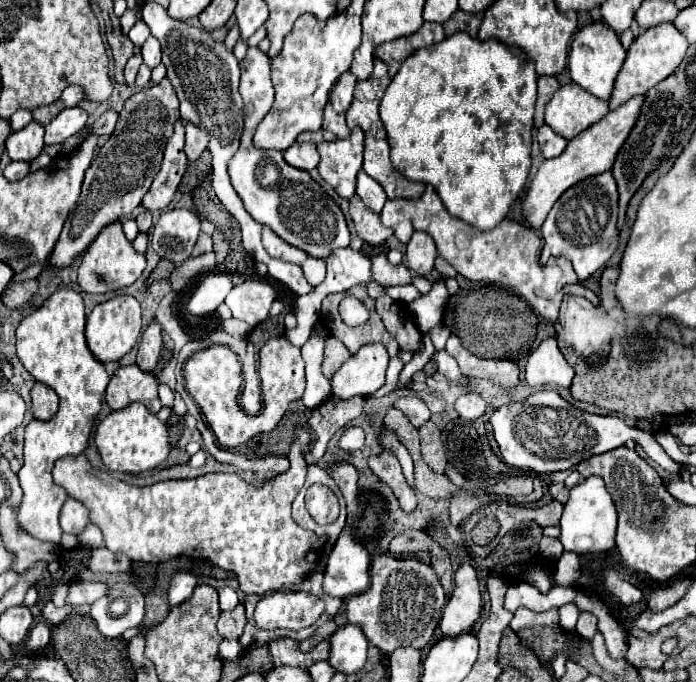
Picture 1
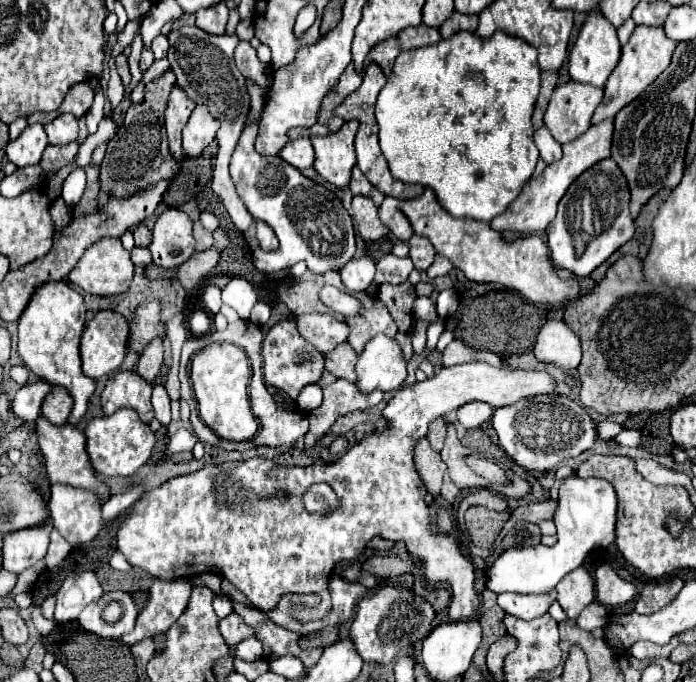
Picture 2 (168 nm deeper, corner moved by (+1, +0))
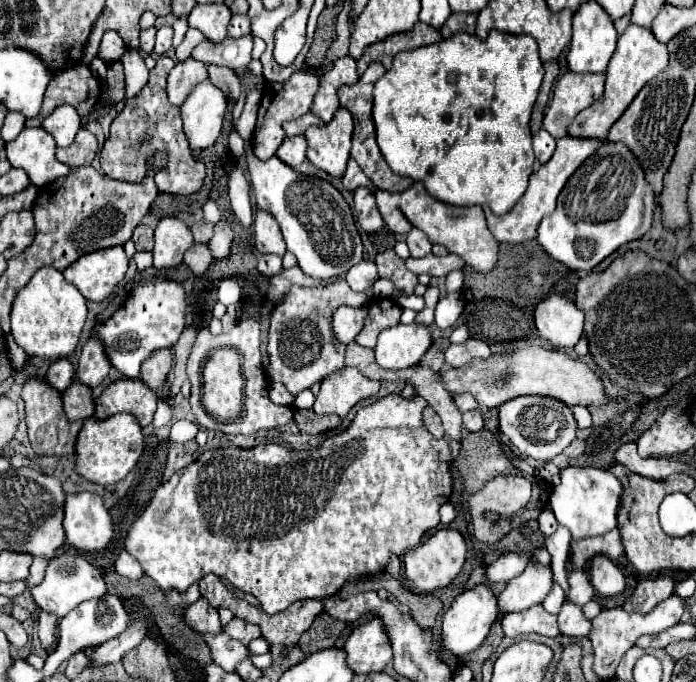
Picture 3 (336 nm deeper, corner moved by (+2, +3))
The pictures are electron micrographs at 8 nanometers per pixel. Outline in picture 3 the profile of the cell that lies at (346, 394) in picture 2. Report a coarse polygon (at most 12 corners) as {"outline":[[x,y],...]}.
{"outline":[[343,368],[321,382],[315,414],[345,416],[379,380]]}

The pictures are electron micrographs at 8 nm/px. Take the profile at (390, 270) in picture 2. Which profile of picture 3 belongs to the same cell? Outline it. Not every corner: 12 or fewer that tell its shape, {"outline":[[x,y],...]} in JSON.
{"outline":[[455,254],[407,258],[413,274],[447,276],[465,266]]}

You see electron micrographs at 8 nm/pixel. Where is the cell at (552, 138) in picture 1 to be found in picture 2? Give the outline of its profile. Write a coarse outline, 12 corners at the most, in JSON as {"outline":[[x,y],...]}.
{"outline":[[546,127],[534,131],[534,143],[544,163],[562,157],[560,143]]}

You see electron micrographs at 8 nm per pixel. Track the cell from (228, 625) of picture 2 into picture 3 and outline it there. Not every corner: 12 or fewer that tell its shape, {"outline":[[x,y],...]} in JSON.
{"outline":[[233,618],[223,632],[249,644],[261,636],[259,626]]}

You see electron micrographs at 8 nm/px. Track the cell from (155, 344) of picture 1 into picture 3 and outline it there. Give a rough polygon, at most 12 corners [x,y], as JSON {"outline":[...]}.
{"outline":[[159,348],[141,364],[141,380],[159,390],[171,370],[171,350]]}

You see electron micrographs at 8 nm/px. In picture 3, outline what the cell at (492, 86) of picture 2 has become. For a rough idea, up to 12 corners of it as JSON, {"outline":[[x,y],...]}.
{"outline":[[457,32],[373,90],[381,154],[505,214],[533,172],[537,42]]}

